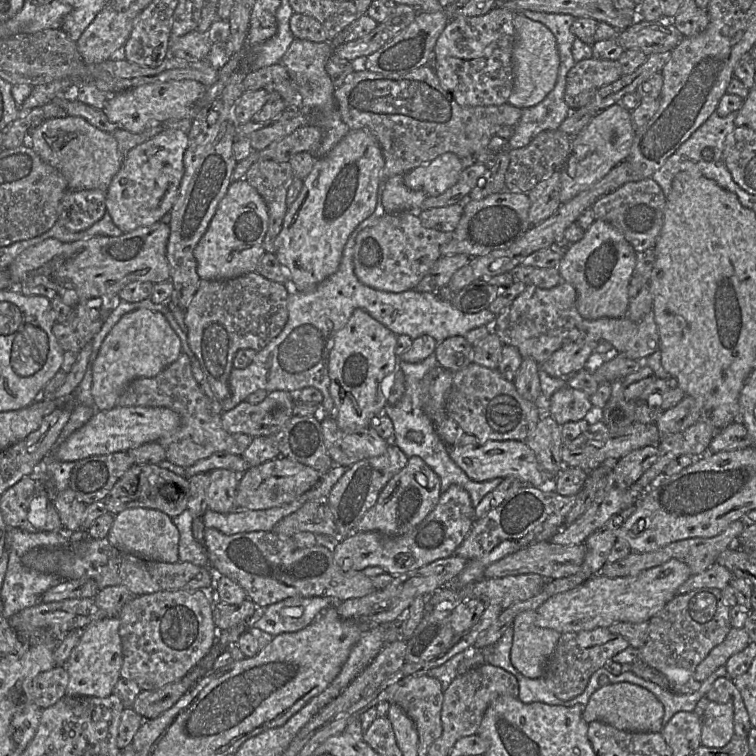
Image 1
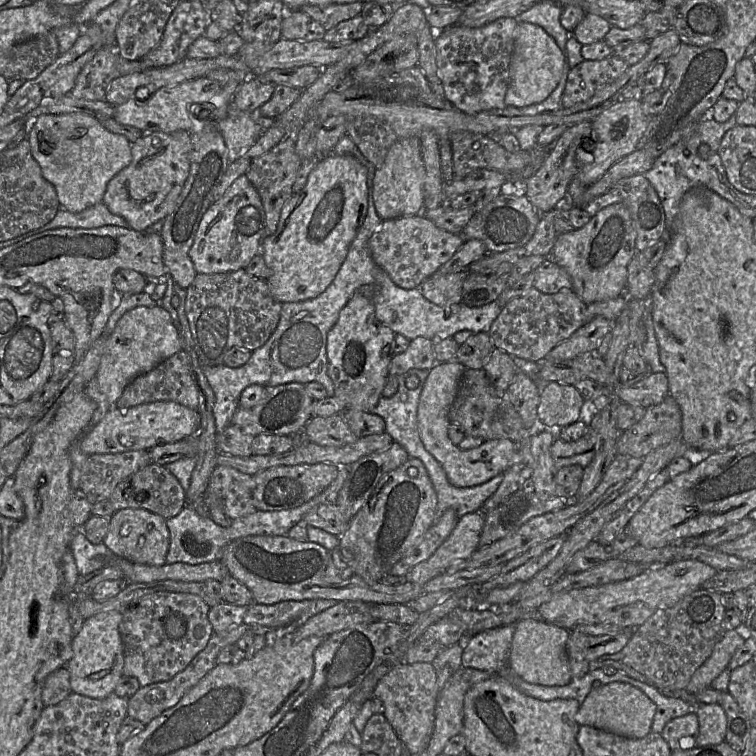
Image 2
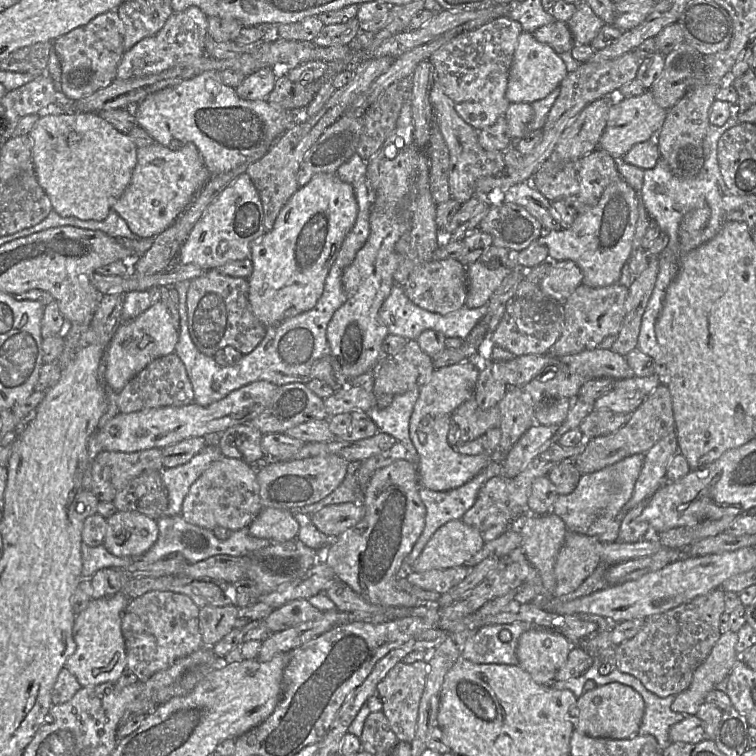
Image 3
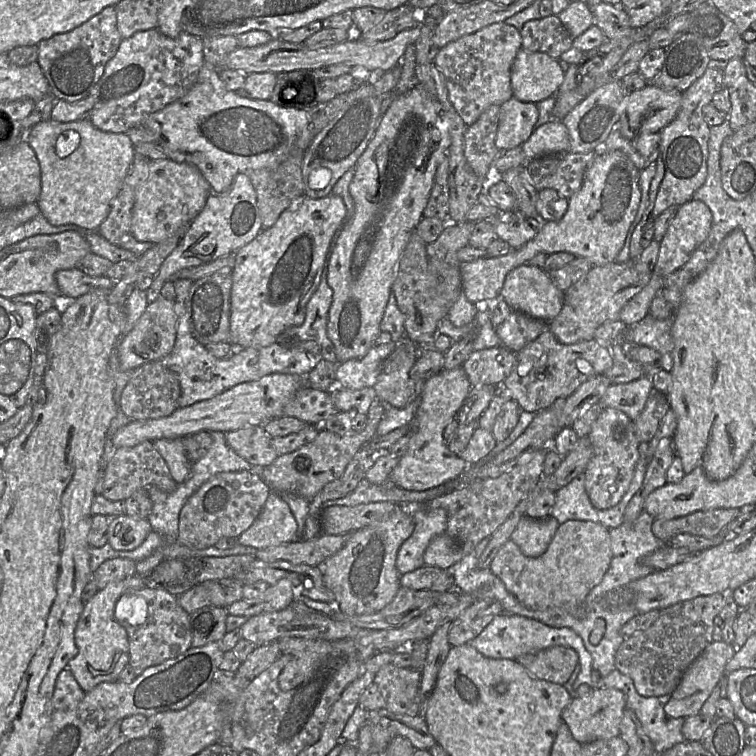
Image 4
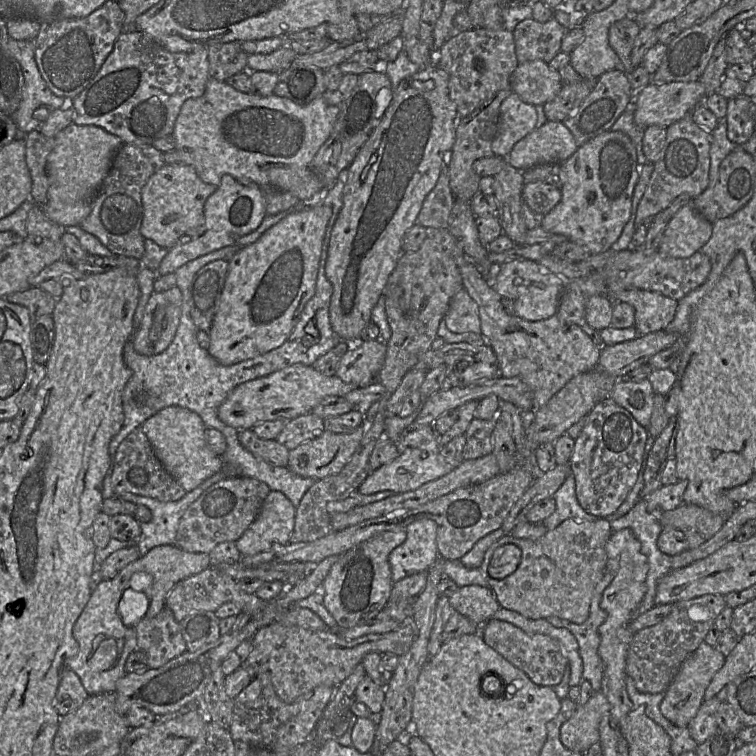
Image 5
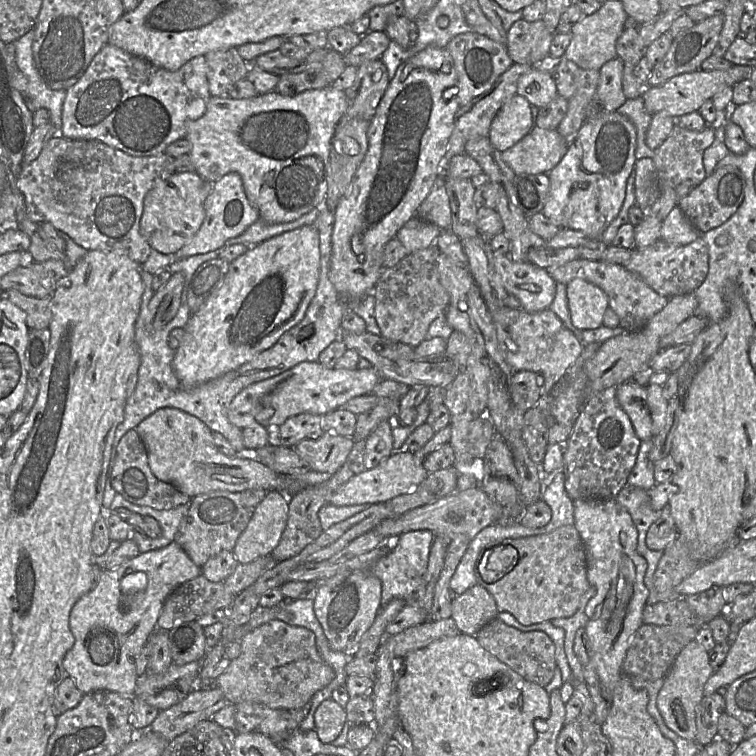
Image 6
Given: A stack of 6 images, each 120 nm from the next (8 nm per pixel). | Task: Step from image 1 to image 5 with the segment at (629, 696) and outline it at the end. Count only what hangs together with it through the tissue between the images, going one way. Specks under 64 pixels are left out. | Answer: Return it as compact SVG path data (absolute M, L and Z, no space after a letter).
M601 691L594 692L587 703L576 706L572 717L562 724L561 743L568 750L585 753L590 746L600 742L599 723L609 710L606 696Z

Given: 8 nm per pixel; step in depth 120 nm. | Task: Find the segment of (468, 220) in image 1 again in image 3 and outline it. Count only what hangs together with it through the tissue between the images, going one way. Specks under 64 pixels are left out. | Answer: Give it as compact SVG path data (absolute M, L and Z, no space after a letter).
M514 203L492 205L478 228L493 238L493 245L521 252L544 232L525 208Z

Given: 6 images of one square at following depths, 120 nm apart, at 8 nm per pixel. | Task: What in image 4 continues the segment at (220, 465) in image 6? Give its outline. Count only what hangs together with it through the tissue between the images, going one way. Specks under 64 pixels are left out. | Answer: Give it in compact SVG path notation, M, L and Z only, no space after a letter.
M157 439L152 442L165 460L173 479L177 484L183 483L190 475L192 464L186 456L183 439Z

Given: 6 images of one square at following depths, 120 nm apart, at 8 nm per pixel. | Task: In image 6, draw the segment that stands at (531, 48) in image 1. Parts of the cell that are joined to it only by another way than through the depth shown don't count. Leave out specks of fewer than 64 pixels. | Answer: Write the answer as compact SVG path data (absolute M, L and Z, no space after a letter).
M530 68L517 82L517 94L538 108L548 105L558 96L556 83L550 73Z

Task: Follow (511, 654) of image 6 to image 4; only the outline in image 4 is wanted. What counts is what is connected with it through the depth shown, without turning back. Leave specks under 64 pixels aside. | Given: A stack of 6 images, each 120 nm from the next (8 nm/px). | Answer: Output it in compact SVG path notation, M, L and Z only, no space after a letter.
M553 646L535 654L524 654L516 661L534 677L564 685L579 665L579 656L572 648Z

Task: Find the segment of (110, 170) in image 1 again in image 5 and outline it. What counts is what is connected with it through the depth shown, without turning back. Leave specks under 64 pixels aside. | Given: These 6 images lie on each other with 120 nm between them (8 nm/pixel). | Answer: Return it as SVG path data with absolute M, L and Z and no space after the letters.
M71 123L58 132L46 161L48 191L42 207L44 214L58 225L79 226L90 214L92 201L122 145L120 138L93 125Z

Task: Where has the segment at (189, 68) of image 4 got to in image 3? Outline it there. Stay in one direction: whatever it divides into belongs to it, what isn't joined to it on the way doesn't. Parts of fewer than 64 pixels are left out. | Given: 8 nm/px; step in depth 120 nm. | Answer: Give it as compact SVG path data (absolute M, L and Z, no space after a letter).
M196 6L184 11L172 12L162 29L154 36L144 38L124 51L118 64L116 78L127 80L158 74L181 64L196 62L205 51L207 16Z

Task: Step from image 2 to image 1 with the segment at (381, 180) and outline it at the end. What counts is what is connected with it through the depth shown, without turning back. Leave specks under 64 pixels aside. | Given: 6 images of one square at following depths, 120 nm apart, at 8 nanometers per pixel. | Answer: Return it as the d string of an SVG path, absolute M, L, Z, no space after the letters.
M404 175L388 178L383 187L381 203L385 213L420 212L427 196L419 190L412 190L404 183Z

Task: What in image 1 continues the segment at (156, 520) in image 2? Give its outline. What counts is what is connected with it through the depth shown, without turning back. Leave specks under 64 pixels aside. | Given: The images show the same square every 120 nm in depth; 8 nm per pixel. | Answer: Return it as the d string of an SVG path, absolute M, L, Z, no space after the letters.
M130 508L118 513L106 538L118 550L145 560L179 562L179 531L171 517L156 509Z

